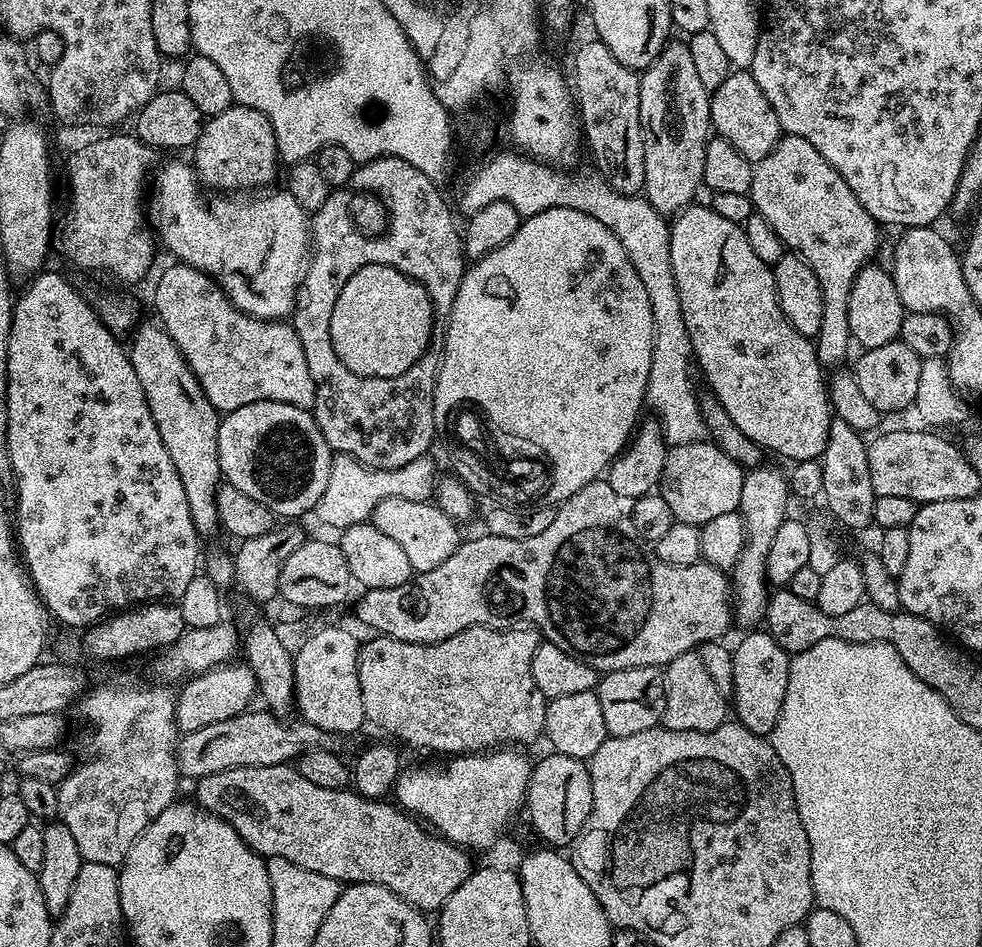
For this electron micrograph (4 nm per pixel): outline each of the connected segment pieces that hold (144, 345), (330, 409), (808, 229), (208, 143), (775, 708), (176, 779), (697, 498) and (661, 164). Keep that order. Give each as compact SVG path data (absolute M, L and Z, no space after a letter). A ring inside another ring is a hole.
M137 323L131 333L132 344L128 348L128 357L134 366L134 374L138 374L138 382L142 382L142 390L146 394L150 414L154 414L158 434L162 434L162 446L166 446L174 461L174 470L178 470L178 478L182 478L196 532L201 538L208 538L221 531L216 489L222 483L218 462L218 430L222 416L214 406L210 406L192 367L185 362L168 331L159 323L144 323Z
M380 156L377 160L361 163L350 178L350 182L346 182L344 187L331 189L326 202L322 202L322 206L314 213L310 220L310 259L307 261L300 289L296 292L296 305L292 307L290 317L291 326L298 334L298 342L302 342L302 354L306 358L306 367L310 369L310 378L314 378L314 406L310 411L314 419L316 419L318 430L322 430L322 438L326 438L326 442L331 446L333 453L354 458L358 462L365 464L367 468L394 470L395 468L406 466L408 462L423 457L428 452L427 448L432 444L432 435L435 432L437 435L438 432L438 422L434 418L434 390L436 389L436 379L440 373L440 358L444 351L444 333L448 323L448 315L452 312L454 298L458 294L458 286L462 282L466 271L466 257L461 229L458 227L458 224L456 228L456 220L452 217L452 212L448 209L448 204L444 201L443 194L436 188L439 188L437 181L426 178L426 174L422 174L422 170L414 170L414 166L410 166L410 162L399 160L393 156ZM370 263L388 264L394 270L408 275L410 279L417 280L428 291L429 297L432 300L434 322L431 343L425 352L422 353L421 357L405 373L398 374L397 377L360 377L358 374L351 373L339 360L338 355L335 354L334 348L331 346L330 316L333 313L334 302L337 301L338 294L342 293L342 288L346 286L347 279L355 271L360 270L362 266L369 266Z
M781 135L780 141L774 146L774 150L770 150L770 154L766 154L766 158L755 161L752 169L752 207L755 215L766 218L766 222L770 222L770 226L774 226L774 234L778 234L778 238L782 238L785 249L793 256L800 256L802 262L806 262L806 266L810 266L810 270L814 270L814 278L818 278L818 286L822 290L822 326L820 327L820 335L815 337L816 357L820 359L821 365L836 364L832 366L840 366L844 360L844 355L848 352L848 344L852 340L850 334L850 326L848 325L848 303L850 302L850 286L854 286L854 278L858 274L858 270L862 270L873 259L872 256L876 252L876 247L880 244L881 225L866 210L866 206L862 206L862 202L858 202L858 198L854 198L854 190L850 190L850 186L846 186L846 182L842 178L842 174L838 174L838 170L834 170L834 166L830 166L830 162L826 162L826 158L822 158L822 154L818 154L818 150L814 150L814 146L810 146L810 142L806 142L806 138L798 138L797 136Z
M241 104L205 119L194 155L194 167L201 185L205 189L219 190L224 194L241 190L259 190L271 185L275 181L272 179L276 176L276 164L281 163L270 118Z
M752 630L740 640L740 645L735 645L732 661L734 662L734 690L730 697L730 704L736 707L735 719L746 730L750 730L756 736L767 737L778 722L778 714L782 714L782 702L786 698L786 686L788 685L788 665L790 653L782 650L778 642L766 630Z
M108 684L105 688L96 688L85 691L84 695L78 701L78 709L85 716L86 719L92 723L92 733L88 736L88 752L92 757L89 760L84 760L75 765L72 771L69 772L68 777L60 783L56 788L58 794L58 806L60 807L59 819L66 826L66 830L70 830L70 834L74 834L74 843L78 845L80 851L81 861L84 862L102 862L103 864L110 864L119 866L123 864L126 854L134 846L134 842L142 833L147 830L148 823L154 818L158 818L158 814L162 814L162 810L174 803L177 799L176 787L182 783L180 771L176 768L176 745L178 743L178 729L175 723L168 722L168 724L160 724L157 728L124 728L120 732L120 716L168 716L168 718L176 715L176 698L173 689L168 686L157 686L152 684Z
M707 439L673 444L662 466L658 494L666 498L666 506L670 506L673 521L699 526L719 518L721 514L730 514L739 509L744 473L742 465L734 462L730 454Z
M669 41L665 44L663 50L656 56L654 63L646 68L640 76L639 84L639 121L642 122L642 136L643 136L643 154L645 155L645 175L643 193L644 198L648 200L652 208L658 210L660 214L665 216L672 216L679 212L697 197L695 196L697 190L701 189L704 180L705 172L705 154L706 146L710 139L711 120L709 118L709 102L711 100L710 93L705 90L702 82L699 81L699 75L695 71L694 61L691 60L690 50L685 41L675 42Z

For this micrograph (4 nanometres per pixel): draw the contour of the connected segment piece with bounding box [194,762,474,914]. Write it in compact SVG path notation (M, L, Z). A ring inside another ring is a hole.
M281 762L257 768L231 768L203 776L195 781L195 803L206 812L213 812L230 826L234 826L242 842L249 844L259 856L286 858L302 870L314 870L314 874L326 874L341 885L377 884L386 886L398 898L410 902L425 914L435 913L466 882L474 870L474 863L467 851L450 843L443 836L430 831L415 816L383 799L368 800L354 790L339 788L326 790L326 786L314 786L307 778L302 778L299 767Z

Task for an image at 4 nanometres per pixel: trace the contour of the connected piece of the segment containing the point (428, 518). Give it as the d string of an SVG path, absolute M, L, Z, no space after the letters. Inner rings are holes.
M386 498L374 506L370 521L386 538L398 542L402 546L406 558L410 562L413 573L419 574L426 570L434 570L434 566L442 566L450 554L462 543L462 535L457 523L441 510L434 502L410 501L405 498Z

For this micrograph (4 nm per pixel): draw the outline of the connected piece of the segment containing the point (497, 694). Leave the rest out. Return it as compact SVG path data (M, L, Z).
M531 626L511 628L467 628L442 642L415 644L379 634L364 640L358 658L358 682L362 686L364 718L369 725L377 724L384 732L393 732L400 740L420 740L429 720L440 724L436 732L442 739L436 748L447 754L495 750L501 746L524 746L541 739L546 718L546 701L538 690L532 674L534 650L542 637Z

